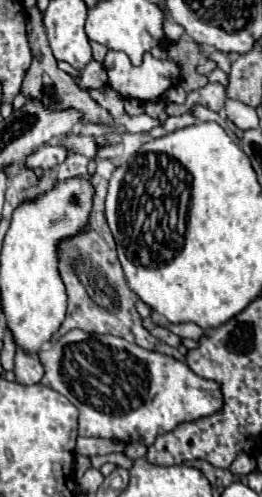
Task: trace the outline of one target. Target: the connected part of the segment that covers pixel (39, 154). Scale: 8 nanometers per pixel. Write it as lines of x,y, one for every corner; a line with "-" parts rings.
48,143
48,145
40,147
40,151
34,151
32,155
28,155
28,159
24,159
24,167
28,167
30,171
34,171
34,169
52,169
66,155
68,155
66,147
56,145
56,143

